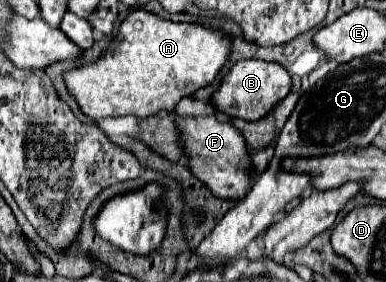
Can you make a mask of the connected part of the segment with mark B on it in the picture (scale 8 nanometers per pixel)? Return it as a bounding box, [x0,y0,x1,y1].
[212,60,292,120]

